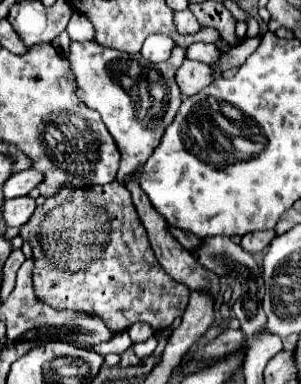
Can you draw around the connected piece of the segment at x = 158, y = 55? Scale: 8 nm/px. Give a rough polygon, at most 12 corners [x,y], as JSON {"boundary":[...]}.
{"boundary":[[149,35],[141,55],[149,63],[167,61],[173,39]]}

